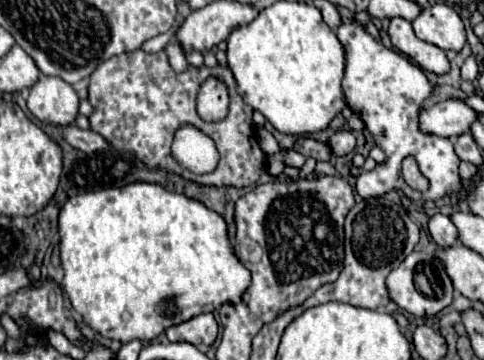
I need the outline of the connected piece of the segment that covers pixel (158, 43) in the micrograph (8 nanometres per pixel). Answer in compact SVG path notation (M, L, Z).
M174 25L168 33L164 33L164 35L158 35L158 37L154 37L154 39L150 39L150 41L146 41L144 45L142 45L142 49L146 51L146 53L156 53L156 51L160 51L172 37L174 37L174 33L176 33L176 29L178 29L178 25Z

